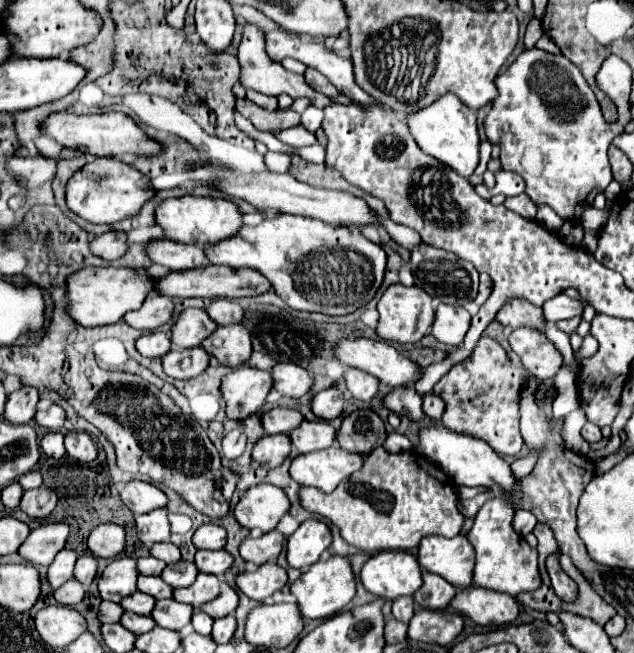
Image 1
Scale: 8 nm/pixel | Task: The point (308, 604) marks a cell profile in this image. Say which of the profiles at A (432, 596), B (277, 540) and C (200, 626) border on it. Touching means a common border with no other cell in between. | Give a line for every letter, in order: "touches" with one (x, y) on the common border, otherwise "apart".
A: apart
B: apart
C: apart

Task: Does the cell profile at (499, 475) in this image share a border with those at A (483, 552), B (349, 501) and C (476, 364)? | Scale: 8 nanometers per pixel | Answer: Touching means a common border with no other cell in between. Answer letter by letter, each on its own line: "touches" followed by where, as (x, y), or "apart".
A: touches (487, 502)
B: touches (436, 465)
C: touches (472, 435)

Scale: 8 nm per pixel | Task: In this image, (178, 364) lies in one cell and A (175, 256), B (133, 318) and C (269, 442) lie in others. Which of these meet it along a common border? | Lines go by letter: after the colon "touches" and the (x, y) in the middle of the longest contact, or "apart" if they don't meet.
A: apart
B: apart
C: apart

